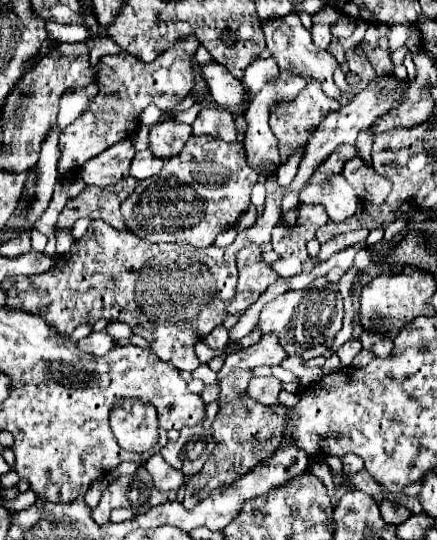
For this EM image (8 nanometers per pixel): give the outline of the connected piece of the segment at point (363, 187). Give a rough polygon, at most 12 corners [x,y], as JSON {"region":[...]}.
{"region":[[347,161],[341,175],[361,199],[381,205],[391,183],[365,167]]}

